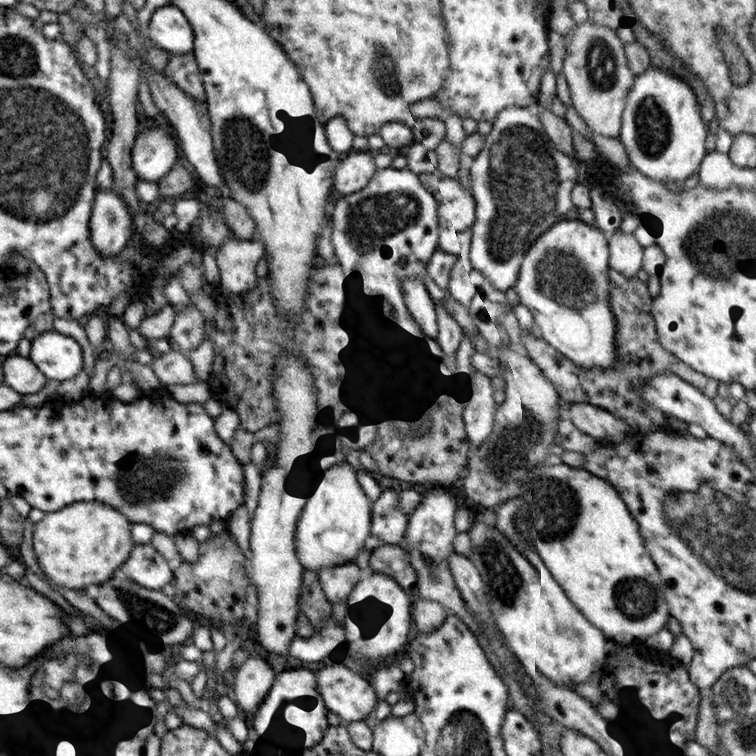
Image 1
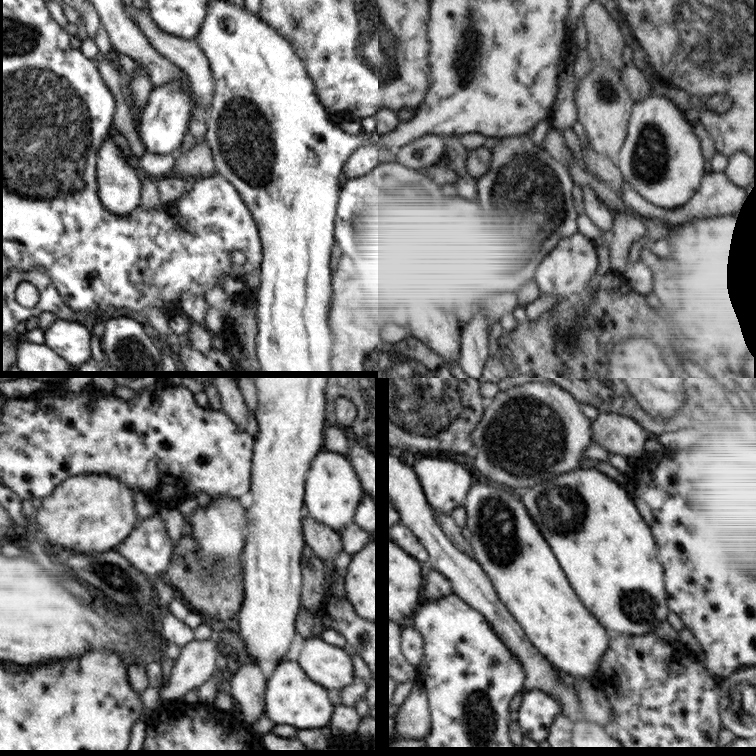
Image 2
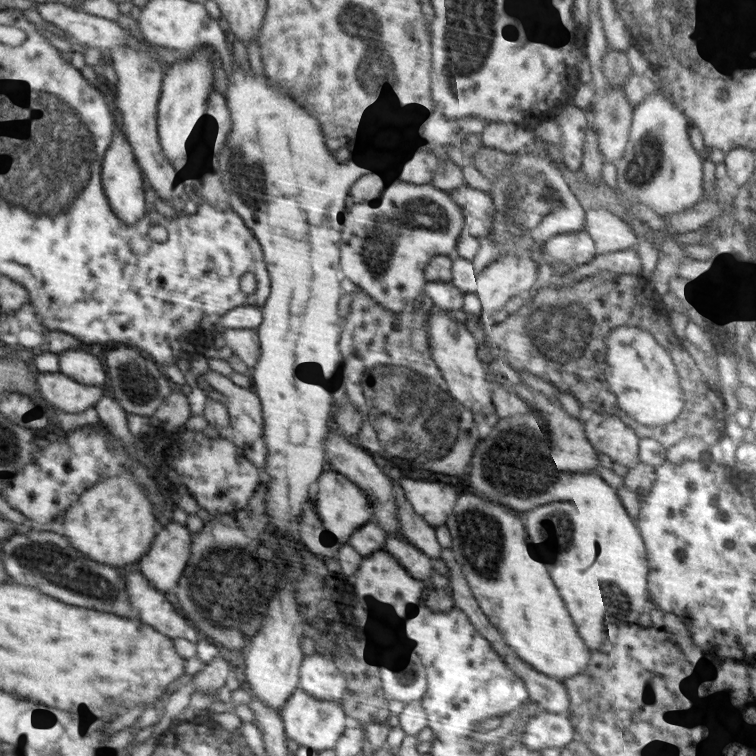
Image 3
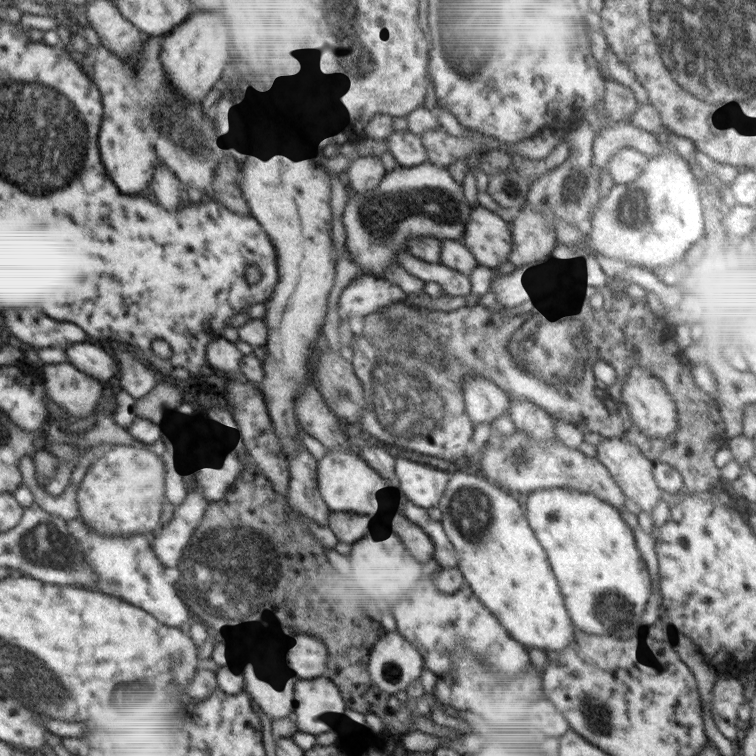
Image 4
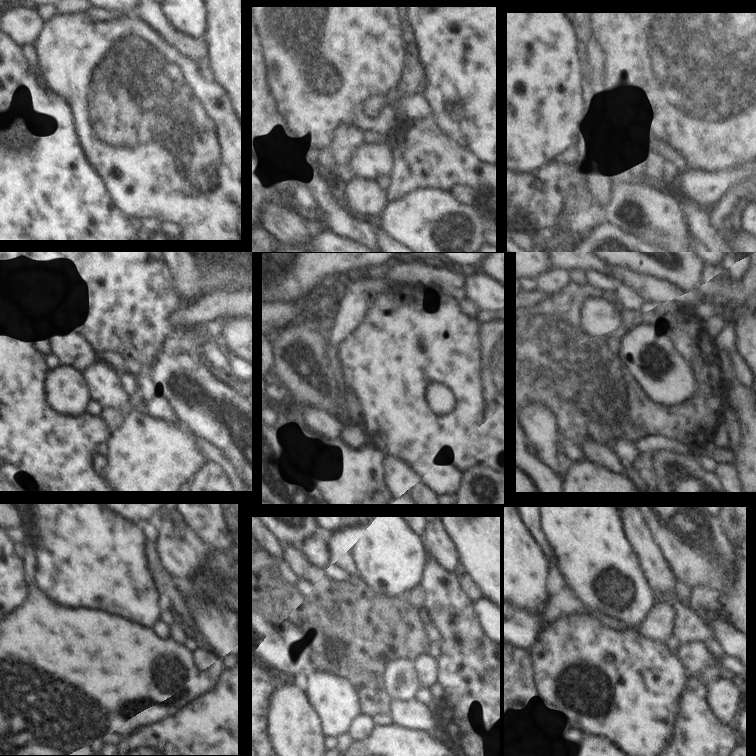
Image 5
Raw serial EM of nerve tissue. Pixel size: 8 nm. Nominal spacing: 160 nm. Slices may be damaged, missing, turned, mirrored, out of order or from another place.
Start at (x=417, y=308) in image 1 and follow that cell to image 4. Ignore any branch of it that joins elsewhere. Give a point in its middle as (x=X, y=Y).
(x=485, y=401)

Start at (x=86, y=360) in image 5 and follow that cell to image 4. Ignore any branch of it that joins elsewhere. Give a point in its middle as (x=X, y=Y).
(x=29, y=326)

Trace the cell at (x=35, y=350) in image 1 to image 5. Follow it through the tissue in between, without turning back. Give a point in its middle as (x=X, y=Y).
(x=104, y=385)

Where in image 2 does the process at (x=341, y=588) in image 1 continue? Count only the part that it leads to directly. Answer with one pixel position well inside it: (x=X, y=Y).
(x=327, y=544)

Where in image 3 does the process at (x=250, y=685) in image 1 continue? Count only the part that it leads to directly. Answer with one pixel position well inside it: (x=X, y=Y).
(x=271, y=724)

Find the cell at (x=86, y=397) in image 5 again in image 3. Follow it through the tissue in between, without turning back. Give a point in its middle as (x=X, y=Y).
(x=66, y=394)

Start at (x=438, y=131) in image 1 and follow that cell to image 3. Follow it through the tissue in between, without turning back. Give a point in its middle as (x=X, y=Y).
(x=419, y=167)

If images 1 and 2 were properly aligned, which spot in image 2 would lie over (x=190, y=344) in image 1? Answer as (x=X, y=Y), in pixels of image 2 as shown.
(x=190, y=326)

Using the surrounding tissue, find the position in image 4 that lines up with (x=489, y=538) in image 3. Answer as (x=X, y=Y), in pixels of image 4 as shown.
(x=485, y=523)

